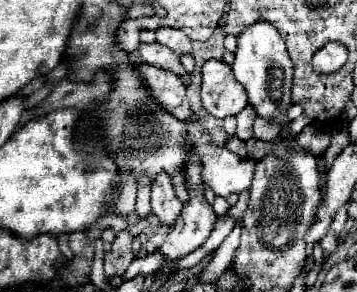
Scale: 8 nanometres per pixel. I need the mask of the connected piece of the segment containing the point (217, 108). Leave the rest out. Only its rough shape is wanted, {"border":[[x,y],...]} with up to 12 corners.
{"border":[[222,60],[202,66],[202,106],[236,116],[246,90]]}

